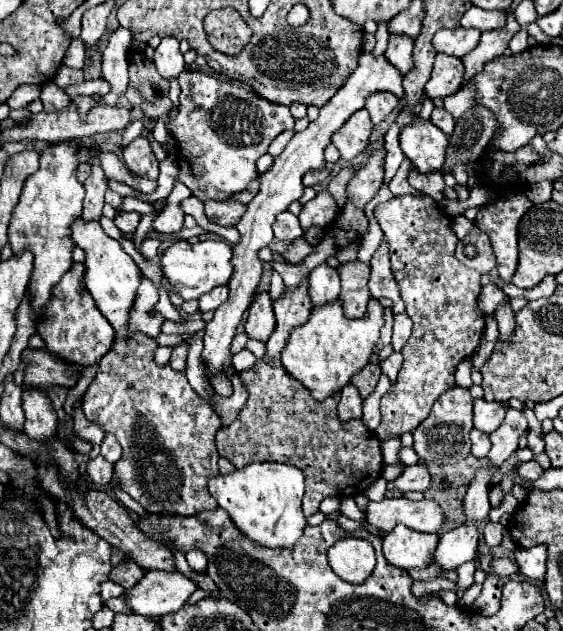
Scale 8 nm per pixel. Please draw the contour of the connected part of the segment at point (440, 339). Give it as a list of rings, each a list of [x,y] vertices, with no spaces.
[[[428,195],[394,197],[386,203],[380,203],[376,207],[374,215],[376,215],[376,219],[378,219],[378,223],[384,231],[384,237],[388,241],[388,245],[390,245],[392,271],[394,271],[394,277],[400,285],[400,295],[406,303],[406,313],[414,321],[412,335],[406,341],[406,345],[402,347],[404,361],[402,361],[402,367],[398,371],[398,383],[388,393],[384,393],[384,397],[380,401],[382,423],[376,429],[376,433],[382,441],[388,441],[396,433],[400,435],[400,433],[406,433],[406,431],[414,431],[418,427],[418,423],[424,421],[430,415],[430,409],[432,409],[434,401],[444,391],[454,387],[456,365],[462,359],[468,359],[476,353],[478,343],[480,343],[482,333],[484,333],[486,317],[478,309],[478,295],[480,295],[480,289],[482,289],[480,273],[464,267],[454,257],[458,237],[452,231],[450,219],[438,209],[438,205],[432,197],[428,197]]]

